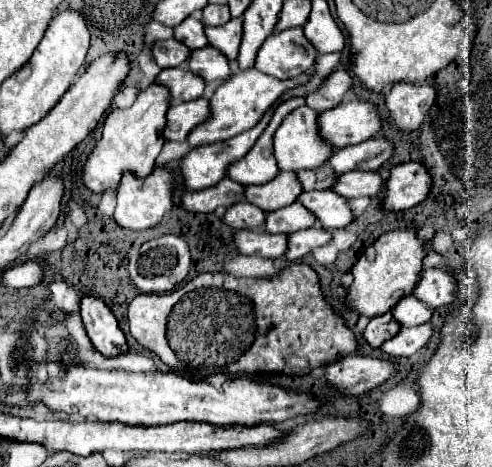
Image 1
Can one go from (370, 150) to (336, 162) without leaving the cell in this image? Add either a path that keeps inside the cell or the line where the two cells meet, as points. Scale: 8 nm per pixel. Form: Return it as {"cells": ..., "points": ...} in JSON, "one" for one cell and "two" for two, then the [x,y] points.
{"cells":"one","points":[[353,155]]}

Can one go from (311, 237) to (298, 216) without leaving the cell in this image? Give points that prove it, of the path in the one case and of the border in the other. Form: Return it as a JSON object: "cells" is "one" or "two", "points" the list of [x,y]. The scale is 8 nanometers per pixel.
{"cells":"two","points":[[289,235],[293,234],[294,232],[298,232],[298,230],[313,227]]}

